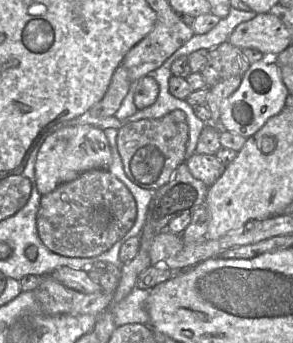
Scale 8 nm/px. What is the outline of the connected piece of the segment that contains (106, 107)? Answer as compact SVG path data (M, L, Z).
M119 65L112 75L110 85L103 98L88 111L97 118L108 118L116 114L131 87L127 70Z

